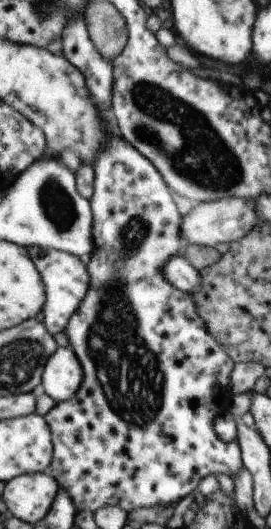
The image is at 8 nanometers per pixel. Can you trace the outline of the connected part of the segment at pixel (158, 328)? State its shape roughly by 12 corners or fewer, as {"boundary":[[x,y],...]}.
{"boundary":[[69,18],[109,142],[83,367],[43,416],[77,512],[176,504],[243,460],[232,357],[164,278],[182,216],[115,132],[112,63]]}

